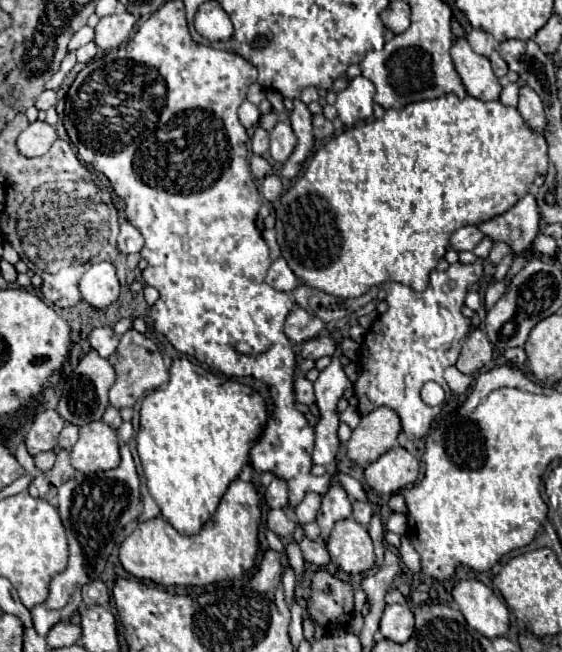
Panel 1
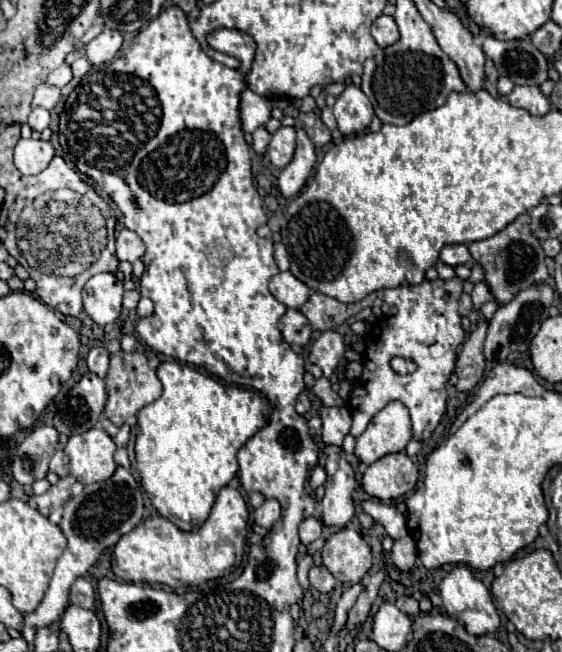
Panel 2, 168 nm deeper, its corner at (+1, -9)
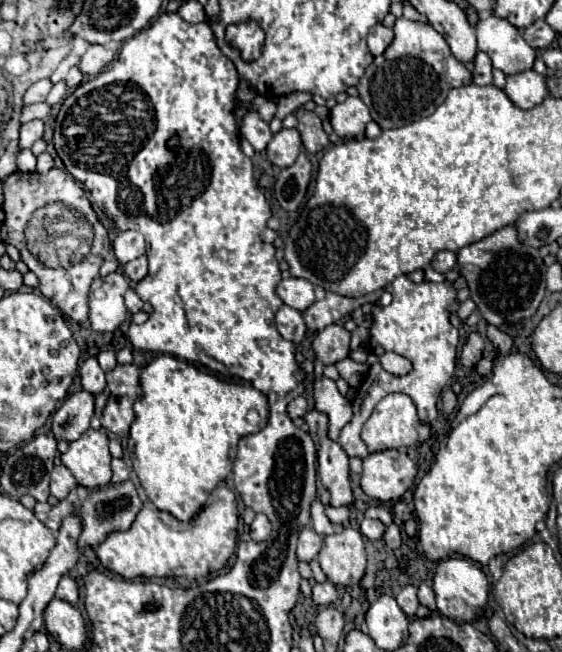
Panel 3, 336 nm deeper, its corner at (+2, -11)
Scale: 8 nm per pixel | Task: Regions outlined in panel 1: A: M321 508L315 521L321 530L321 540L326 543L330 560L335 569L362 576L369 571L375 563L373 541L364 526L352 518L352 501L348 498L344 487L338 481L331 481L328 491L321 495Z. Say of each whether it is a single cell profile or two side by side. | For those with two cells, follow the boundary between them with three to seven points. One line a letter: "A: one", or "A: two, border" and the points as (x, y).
A: two, border (351, 517), (340, 519), (331, 528), (326, 541)

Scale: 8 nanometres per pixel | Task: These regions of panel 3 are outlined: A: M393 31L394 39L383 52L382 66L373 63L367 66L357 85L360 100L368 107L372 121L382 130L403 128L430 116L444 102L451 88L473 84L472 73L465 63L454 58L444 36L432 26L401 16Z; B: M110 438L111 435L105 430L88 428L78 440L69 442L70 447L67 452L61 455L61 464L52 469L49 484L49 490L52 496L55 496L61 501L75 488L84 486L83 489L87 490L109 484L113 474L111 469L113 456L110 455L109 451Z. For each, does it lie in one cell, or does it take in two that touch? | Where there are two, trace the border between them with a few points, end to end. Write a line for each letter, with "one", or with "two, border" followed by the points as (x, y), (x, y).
A: one
B: two, border (61, 464), (71, 473), (78, 486)

